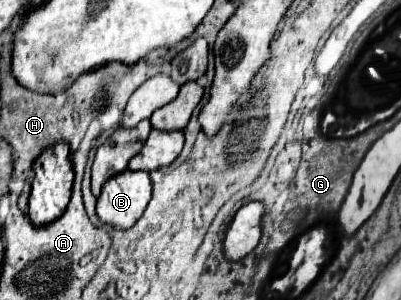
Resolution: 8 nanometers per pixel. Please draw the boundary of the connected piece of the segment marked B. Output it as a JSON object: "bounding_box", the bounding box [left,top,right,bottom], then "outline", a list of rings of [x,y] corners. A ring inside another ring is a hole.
{"bounding_box":[97,170,151,228],"outline":[[[125,170],[123,174],[117,174],[115,178],[111,178],[103,184],[101,196],[97,198],[97,216],[103,224],[115,226],[115,228],[131,228],[135,224],[135,220],[145,212],[149,200],[151,200],[151,178],[149,178],[149,174]]]}

